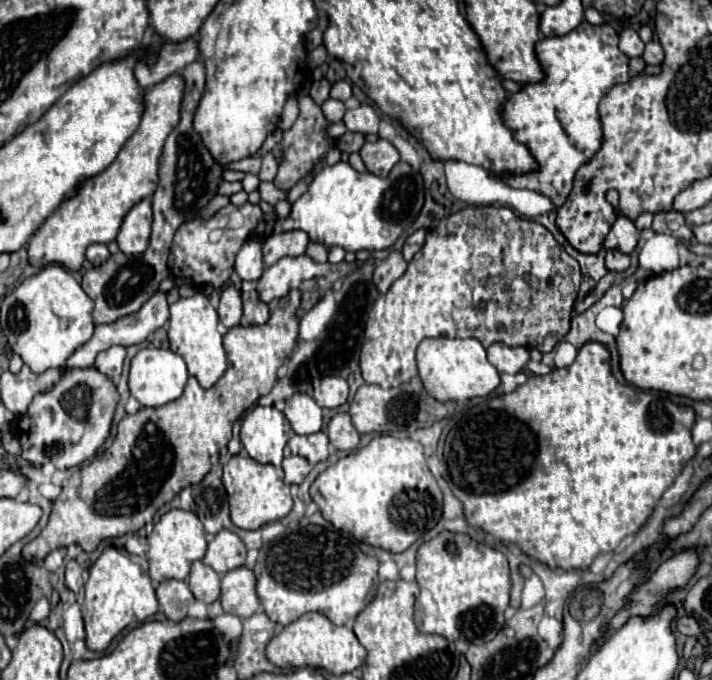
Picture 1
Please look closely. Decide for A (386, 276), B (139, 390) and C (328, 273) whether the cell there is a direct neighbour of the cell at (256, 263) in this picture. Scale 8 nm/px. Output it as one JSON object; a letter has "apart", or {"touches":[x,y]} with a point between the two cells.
{"A":"apart","B":"apart","C":{"touches":[261,274]}}

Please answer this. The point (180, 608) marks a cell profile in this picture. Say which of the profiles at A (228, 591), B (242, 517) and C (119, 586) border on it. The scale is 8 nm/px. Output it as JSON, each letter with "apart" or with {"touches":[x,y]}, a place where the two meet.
{"A":"apart","B":"apart","C":{"touches":[155,596]}}

